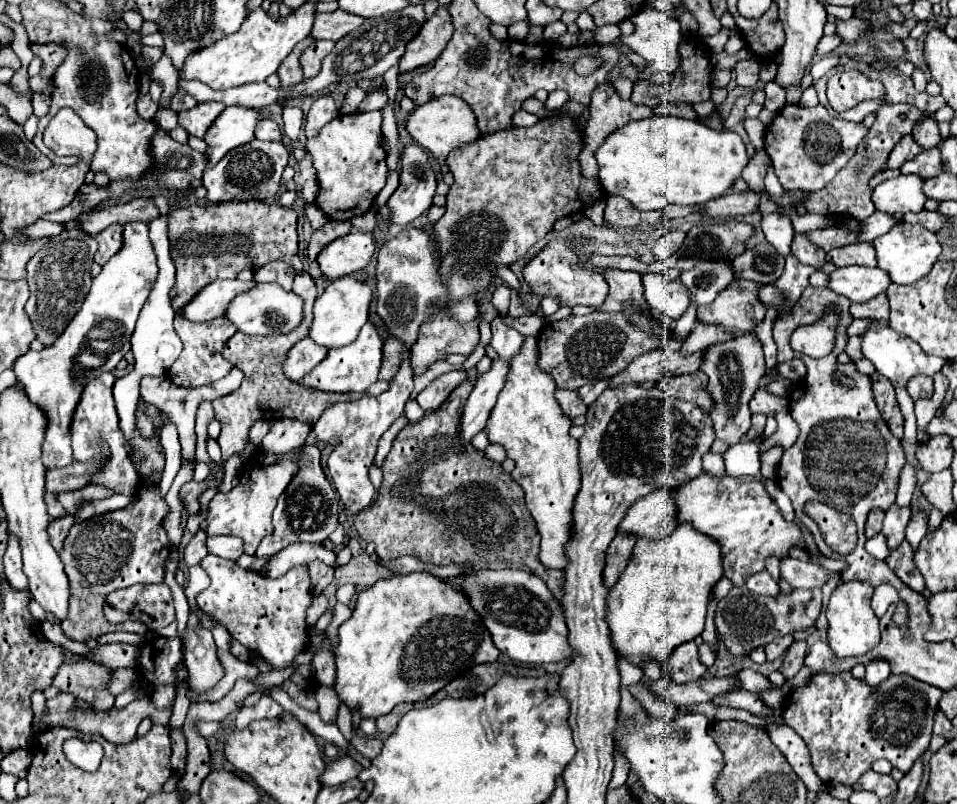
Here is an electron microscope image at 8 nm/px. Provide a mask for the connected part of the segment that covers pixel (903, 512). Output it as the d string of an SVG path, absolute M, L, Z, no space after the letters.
M892 505L888 511L886 511L886 519L884 519L884 535L888 537L888 545L890 549L894 549L896 545L900 545L904 541L904 533L906 533L906 525L910 521L914 513L914 507L900 507L900 505Z

